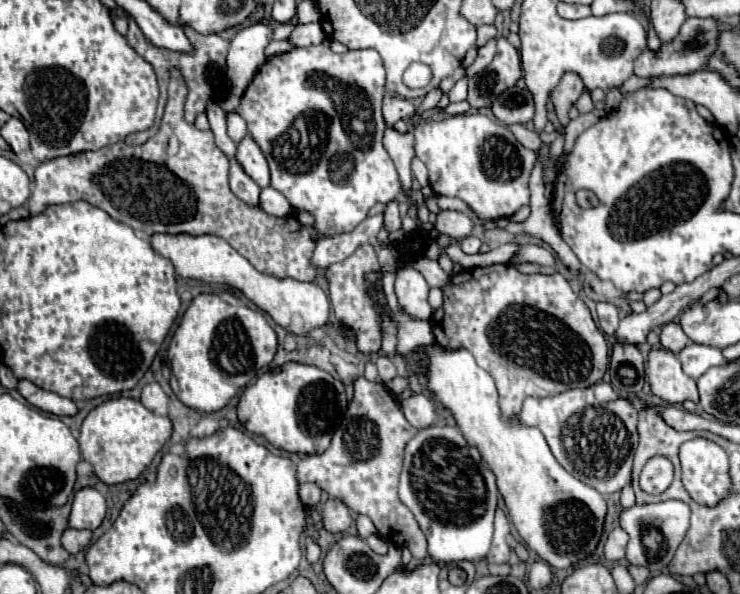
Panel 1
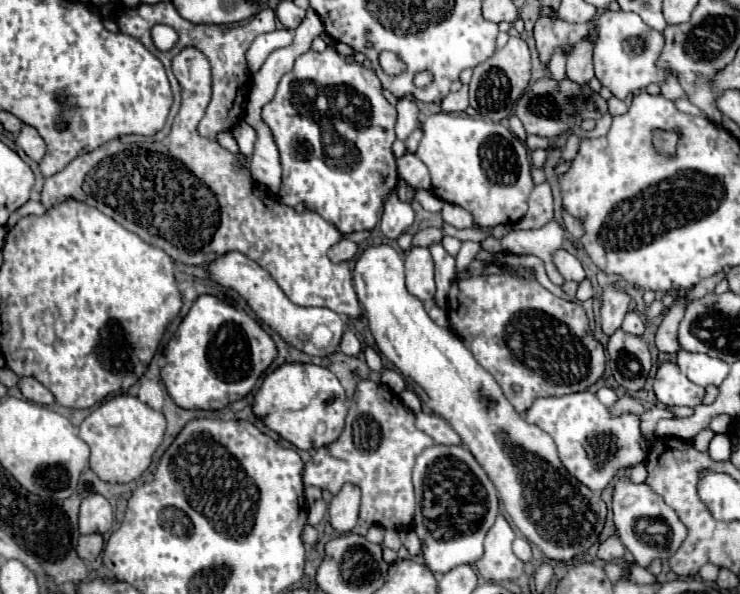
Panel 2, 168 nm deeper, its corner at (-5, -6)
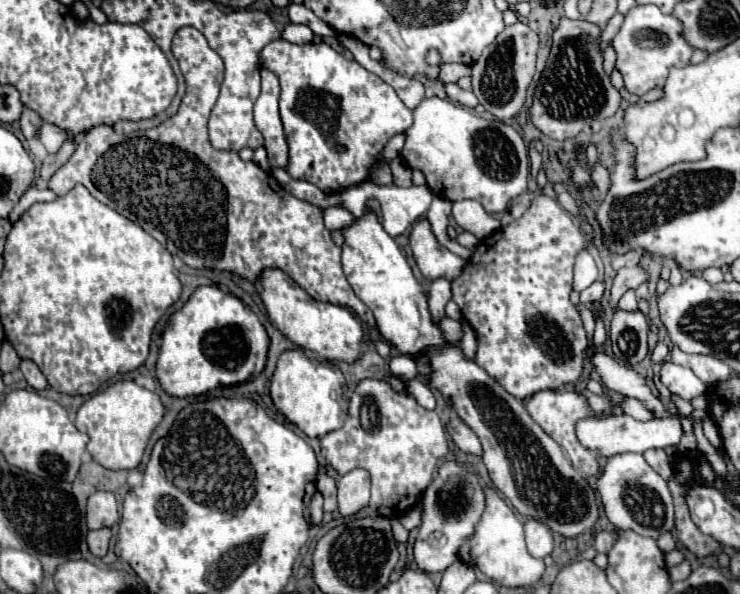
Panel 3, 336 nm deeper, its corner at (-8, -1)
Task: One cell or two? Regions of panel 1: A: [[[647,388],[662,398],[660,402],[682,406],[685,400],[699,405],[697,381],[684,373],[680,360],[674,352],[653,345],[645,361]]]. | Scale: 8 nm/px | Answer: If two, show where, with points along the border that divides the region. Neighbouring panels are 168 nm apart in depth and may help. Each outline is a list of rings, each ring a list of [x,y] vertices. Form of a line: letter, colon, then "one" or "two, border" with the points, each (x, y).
A: one

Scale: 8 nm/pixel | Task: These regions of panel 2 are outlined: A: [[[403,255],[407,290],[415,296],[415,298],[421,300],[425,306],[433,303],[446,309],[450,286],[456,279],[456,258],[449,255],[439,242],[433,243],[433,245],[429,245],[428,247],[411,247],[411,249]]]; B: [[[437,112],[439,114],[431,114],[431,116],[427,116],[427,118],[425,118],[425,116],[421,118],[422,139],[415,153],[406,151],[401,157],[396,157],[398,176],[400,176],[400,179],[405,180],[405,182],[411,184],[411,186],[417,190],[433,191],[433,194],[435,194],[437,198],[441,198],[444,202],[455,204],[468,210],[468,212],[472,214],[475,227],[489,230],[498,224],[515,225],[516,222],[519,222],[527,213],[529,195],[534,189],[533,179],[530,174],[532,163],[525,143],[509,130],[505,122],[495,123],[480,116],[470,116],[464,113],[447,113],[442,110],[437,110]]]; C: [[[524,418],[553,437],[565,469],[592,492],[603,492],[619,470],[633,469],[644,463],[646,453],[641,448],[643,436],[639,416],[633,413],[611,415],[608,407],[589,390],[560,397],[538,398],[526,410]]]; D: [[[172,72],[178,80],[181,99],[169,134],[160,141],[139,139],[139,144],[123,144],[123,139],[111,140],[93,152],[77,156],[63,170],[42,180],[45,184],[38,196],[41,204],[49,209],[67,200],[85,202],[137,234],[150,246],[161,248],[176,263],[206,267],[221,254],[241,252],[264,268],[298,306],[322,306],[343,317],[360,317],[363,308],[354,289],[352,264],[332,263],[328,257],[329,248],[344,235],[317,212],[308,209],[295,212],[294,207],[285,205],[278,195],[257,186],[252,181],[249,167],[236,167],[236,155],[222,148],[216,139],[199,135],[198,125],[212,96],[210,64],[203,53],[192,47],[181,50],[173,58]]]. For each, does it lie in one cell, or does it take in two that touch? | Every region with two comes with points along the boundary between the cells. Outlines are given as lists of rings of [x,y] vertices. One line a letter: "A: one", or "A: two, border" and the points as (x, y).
A: two, border (428, 247), (433, 263), (433, 279), (435, 283), (433, 302)
B: two, border (415, 153), (428, 170), (432, 190)
C: one
D: one

